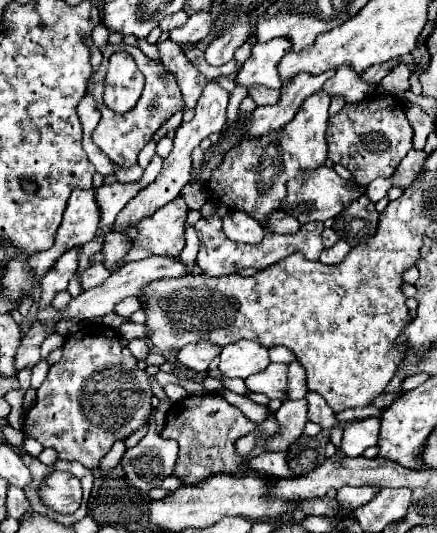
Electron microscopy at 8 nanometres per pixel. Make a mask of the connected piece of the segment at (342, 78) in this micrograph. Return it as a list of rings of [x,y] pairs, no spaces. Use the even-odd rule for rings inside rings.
[[[343,66],[337,68],[335,76],[329,78],[327,84],[323,84],[323,92],[329,96],[343,96],[345,102],[355,104],[369,94],[369,84],[361,82],[361,78],[349,66]]]

